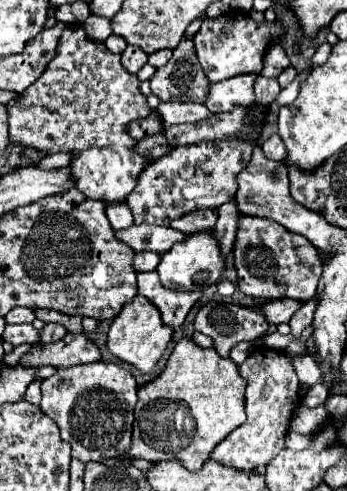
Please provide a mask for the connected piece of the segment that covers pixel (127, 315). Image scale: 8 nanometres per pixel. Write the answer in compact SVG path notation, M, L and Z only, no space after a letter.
M134 296L134 300L130 304L126 304L126 308L122 308L122 312L110 324L106 348L116 358L132 364L134 368L138 368L144 374L150 374L156 368L158 360L162 358L170 338L172 338L172 330L162 324L158 308L154 308L154 304L148 302L146 298Z

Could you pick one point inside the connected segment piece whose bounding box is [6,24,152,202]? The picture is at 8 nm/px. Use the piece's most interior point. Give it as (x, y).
(83, 104)

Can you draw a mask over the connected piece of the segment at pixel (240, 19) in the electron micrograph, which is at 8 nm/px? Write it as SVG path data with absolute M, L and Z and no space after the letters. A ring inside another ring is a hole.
M230 10L218 18L204 20L200 30L194 36L196 54L198 54L204 74L208 76L210 82L222 82L222 80L248 74L248 72L258 74L262 70L264 48L270 40L280 38L280 28L282 26L278 22L256 24L248 16L248 12L238 12L238 10Z

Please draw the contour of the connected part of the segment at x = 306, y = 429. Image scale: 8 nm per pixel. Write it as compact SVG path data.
M298 406L294 410L294 416L290 420L290 432L296 432L296 434L308 434L308 436L314 436L320 426L326 422L328 418L328 412L322 406L318 408L306 408L306 406Z

